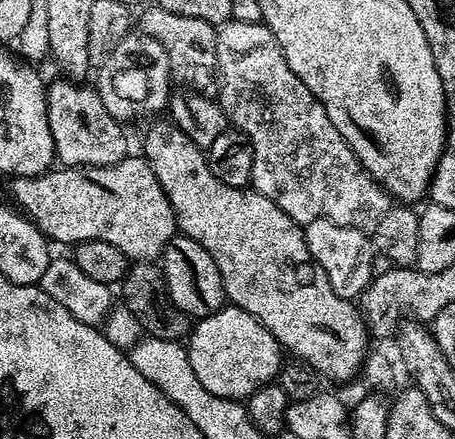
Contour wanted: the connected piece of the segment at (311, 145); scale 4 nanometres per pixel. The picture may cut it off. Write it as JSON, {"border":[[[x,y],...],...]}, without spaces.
{"border":[[[229,20],[216,32],[216,69],[221,81],[218,104],[224,109],[225,116],[235,129],[241,130],[252,142],[252,180],[251,189],[258,191],[266,200],[278,204],[286,216],[295,222],[307,224],[325,218],[334,220],[350,228],[358,228],[371,234],[374,228],[392,205],[391,195],[385,194],[372,178],[366,168],[354,156],[350,144],[330,124],[326,108],[294,76],[274,32],[263,22],[238,22]]]}

